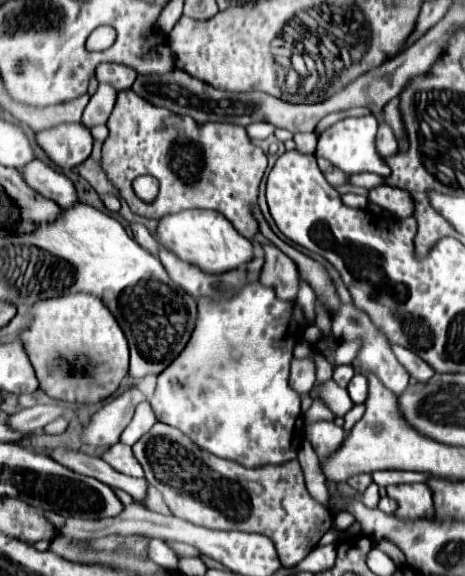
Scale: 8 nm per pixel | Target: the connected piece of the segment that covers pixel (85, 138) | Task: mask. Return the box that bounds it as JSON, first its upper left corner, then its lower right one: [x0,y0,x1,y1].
[35,124,93,168]

